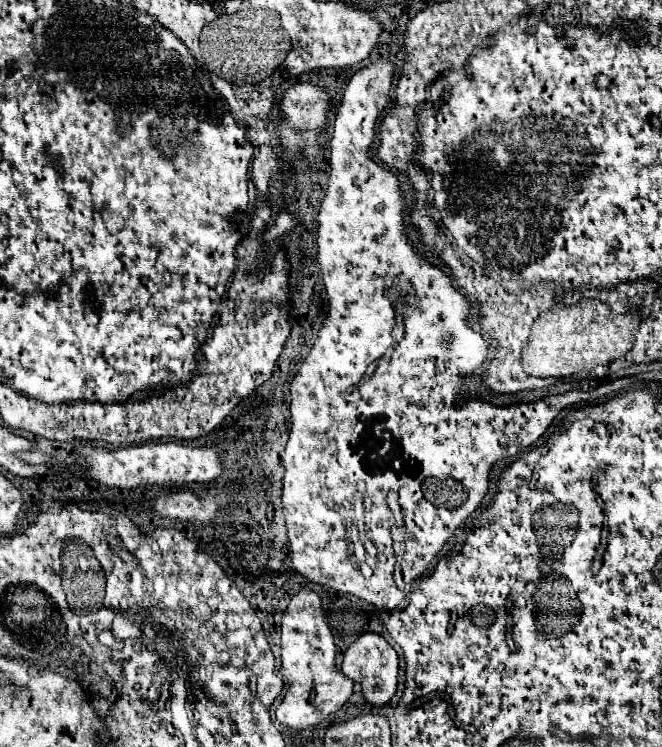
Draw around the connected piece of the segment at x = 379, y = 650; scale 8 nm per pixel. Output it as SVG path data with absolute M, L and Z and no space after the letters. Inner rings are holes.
M365 633L355 643L349 645L343 657L343 673L361 685L361 693L373 705L385 705L397 691L397 671L399 671L399 657L397 651L379 635L379 633Z

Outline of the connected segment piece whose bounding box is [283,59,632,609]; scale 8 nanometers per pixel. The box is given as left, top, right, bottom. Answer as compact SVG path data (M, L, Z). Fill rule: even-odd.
M379 59L373 61L371 65L359 69L343 95L341 107L337 111L337 119L335 119L335 127L333 127L333 137L329 143L329 183L327 183L327 193L321 201L319 207L319 215L317 215L317 259L321 265L321 275L323 275L323 283L329 295L329 313L327 319L323 321L321 329L319 329L319 337L311 349L311 353L307 355L307 359L303 361L301 369L297 371L295 379L291 381L291 415L293 415L293 427L291 427L291 435L289 435L289 443L285 449L285 457L283 457L283 465L285 465L285 477L283 477L283 513L285 513L286 526L288 531L289 543L291 543L291 559L295 569L305 575L307 579L311 579L313 583L331 587L337 593L349 593L355 595L367 603L371 603L377 609L395 609L399 603L403 603L405 599L405 591L397 591L397 585L393 583L393 571L395 571L395 551L393 551L393 539L389 535L389 527L387 523L393 523L393 515L389 515L389 511L385 511L385 515L381 515L381 507L387 507L387 497L390 491L397 493L401 509L403 509L403 519L405 519L405 539L411 539L411 551L407 551L407 559L405 563L409 565L409 573L423 573L427 569L427 565L431 563L429 551L421 553L425 545L423 541L431 541L431 543L439 543L439 549L445 545L445 541L455 533L455 529L459 527L459 523L469 517L483 501L483 497L487 495L489 489L489 471L493 467L495 461L513 461L517 459L523 451L529 449L529 445L533 445L551 425L551 421L557 417L557 413L561 409L565 409L569 403L576 405L586 401L602 400L611 395L623 392L632 382L627 381L627 377L607 381L596 388L596 393L574 390L572 393L563 393L563 395L549 395L541 401L535 403L517 403L517 405L509 405L509 407L495 407L491 403L473 399L467 401L463 405L457 405L457 397L459 393L463 393L465 389L461 387L465 381L465 375L471 375L475 369L479 369L479 365L485 361L487 351L489 351L489 341L481 337L479 331L471 329L471 325L467 325L469 315L471 315L471 303L467 297L463 297L457 289L453 289L451 285L451 277L447 277L441 269L429 265L423 257L419 257L413 251L413 245L409 243L409 239L403 235L403 209L407 211L409 205L405 203L401 189L399 189L399 179L385 167L379 167L371 157L369 157L369 145L373 143L373 135L375 135L375 121L379 117L379 113L383 109L389 107L391 103L391 81L393 81L393 71L395 65L391 65L391 61L387 59ZM567 395L572 395L571 401L567 401Z

